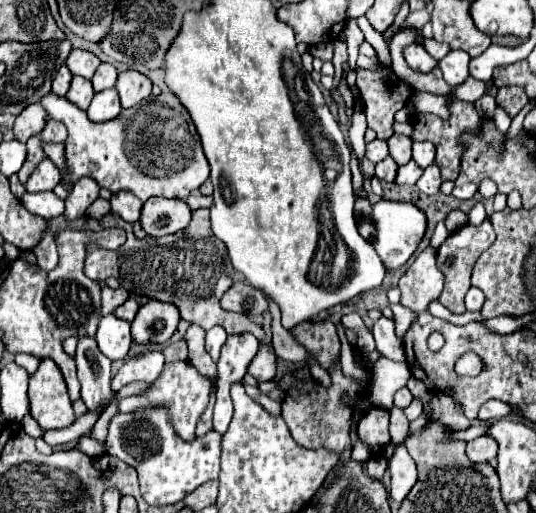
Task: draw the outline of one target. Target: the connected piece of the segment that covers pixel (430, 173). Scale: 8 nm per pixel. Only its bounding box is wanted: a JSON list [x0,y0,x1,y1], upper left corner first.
[416,164,442,196]

